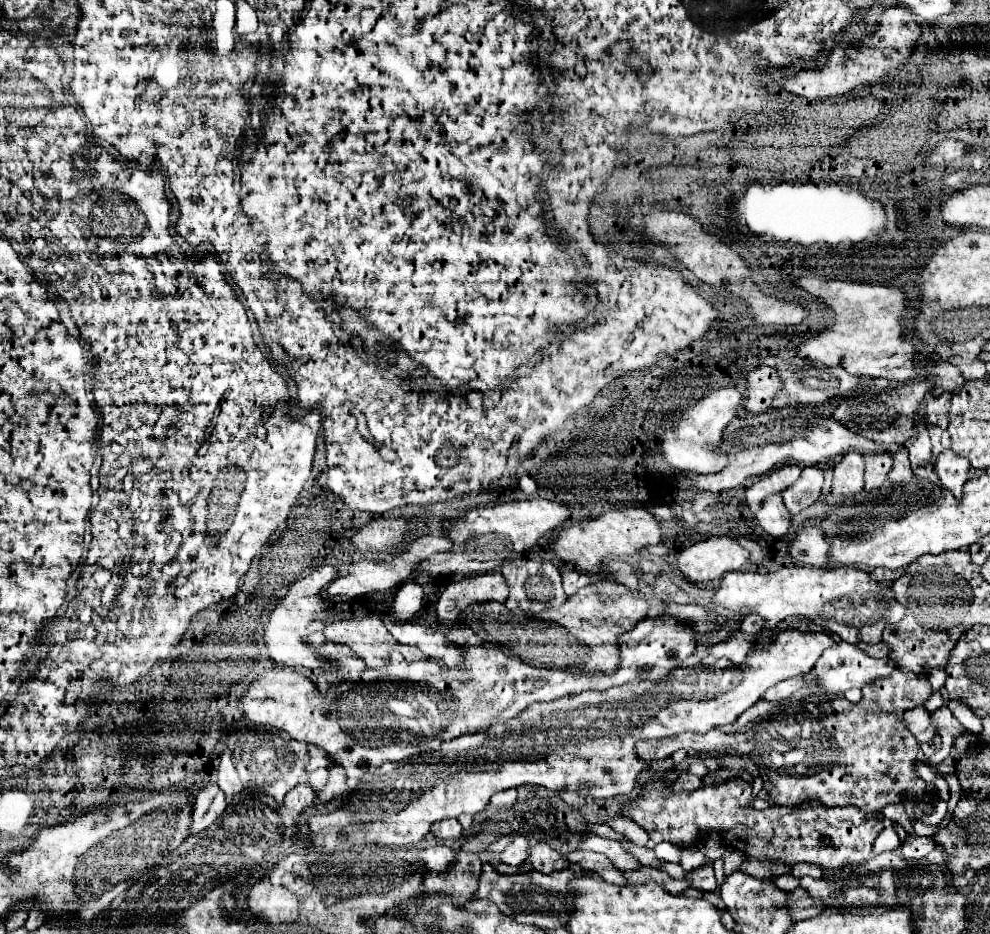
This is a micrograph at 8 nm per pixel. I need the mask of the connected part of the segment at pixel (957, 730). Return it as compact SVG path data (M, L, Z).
M939 708L935 712L931 712L931 722L935 722L935 730L937 734L941 736L941 742L943 742L943 748L939 750L941 752L947 752L955 740L957 734L961 734L965 728L959 724L959 720L949 712L949 708Z

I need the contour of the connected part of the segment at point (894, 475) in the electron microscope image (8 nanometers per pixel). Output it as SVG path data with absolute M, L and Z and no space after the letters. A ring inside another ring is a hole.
M901 448L893 454L893 470L889 472L889 480L893 484L907 484L913 478L911 466L909 466L909 458L907 458L907 448Z

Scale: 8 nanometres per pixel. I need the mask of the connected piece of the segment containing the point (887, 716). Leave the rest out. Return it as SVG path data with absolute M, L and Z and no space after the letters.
M895 670L895 674L891 674L891 678L879 678L879 682L871 682L871 686L863 686L861 690L863 690L863 698L857 704L851 704L844 697L837 698L840 700L840 728L831 726L831 766L833 764L837 764L837 766L833 766L833 769L827 770L827 772L819 770L819 772L801 776L801 779L767 778L765 776L764 788L769 792L771 799L775 796L777 802L785 804L785 806L797 806L797 804L805 804L805 802L821 802L825 806L853 804L853 806L859 806L861 810L881 813L887 804L897 802L897 798L903 790L923 796L925 782L919 780L913 772L913 762L917 760L919 744L905 730L905 726L901 724L901 718L907 708L923 704L933 694L925 676Z

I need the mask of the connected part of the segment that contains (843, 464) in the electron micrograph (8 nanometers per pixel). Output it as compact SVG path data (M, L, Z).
M847 452L839 464L835 464L835 476L831 492L835 496L849 496L863 490L863 460L857 452Z

